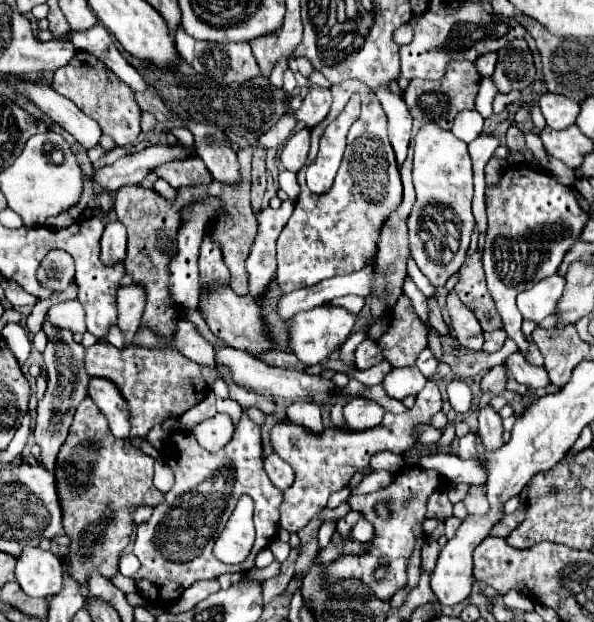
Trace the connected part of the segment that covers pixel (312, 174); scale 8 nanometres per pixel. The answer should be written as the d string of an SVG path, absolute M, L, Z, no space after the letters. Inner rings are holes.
M353 95L341 115L329 123L325 129L317 159L307 167L307 187L313 193L327 193L333 185L335 173L339 169L343 151L345 151L345 137L349 127L359 117L359 95Z

